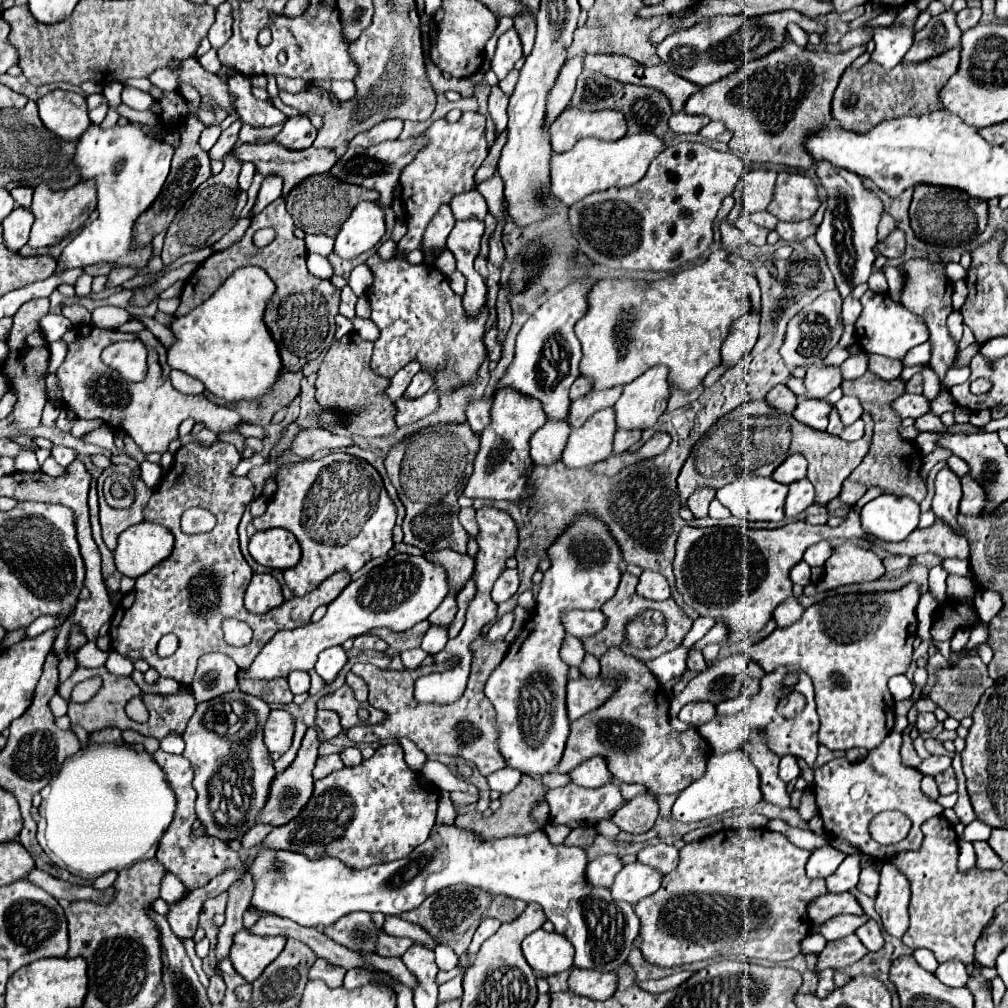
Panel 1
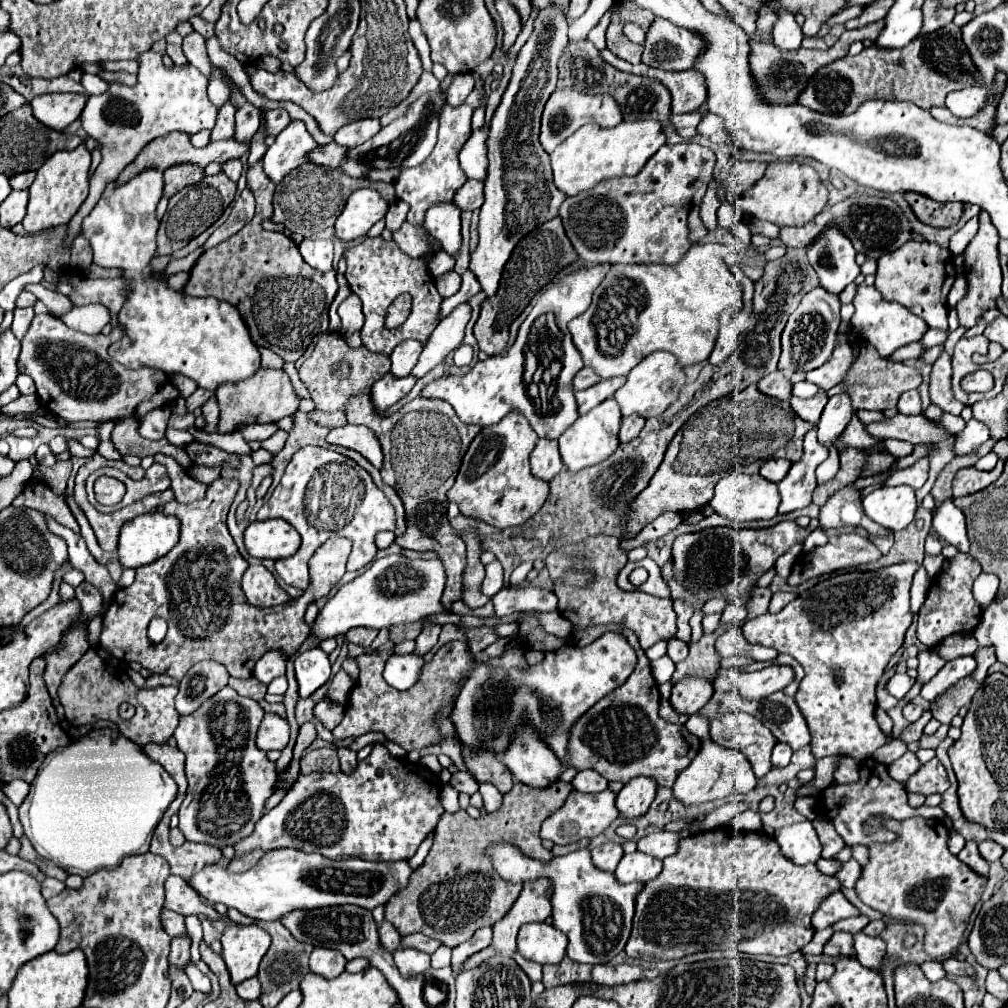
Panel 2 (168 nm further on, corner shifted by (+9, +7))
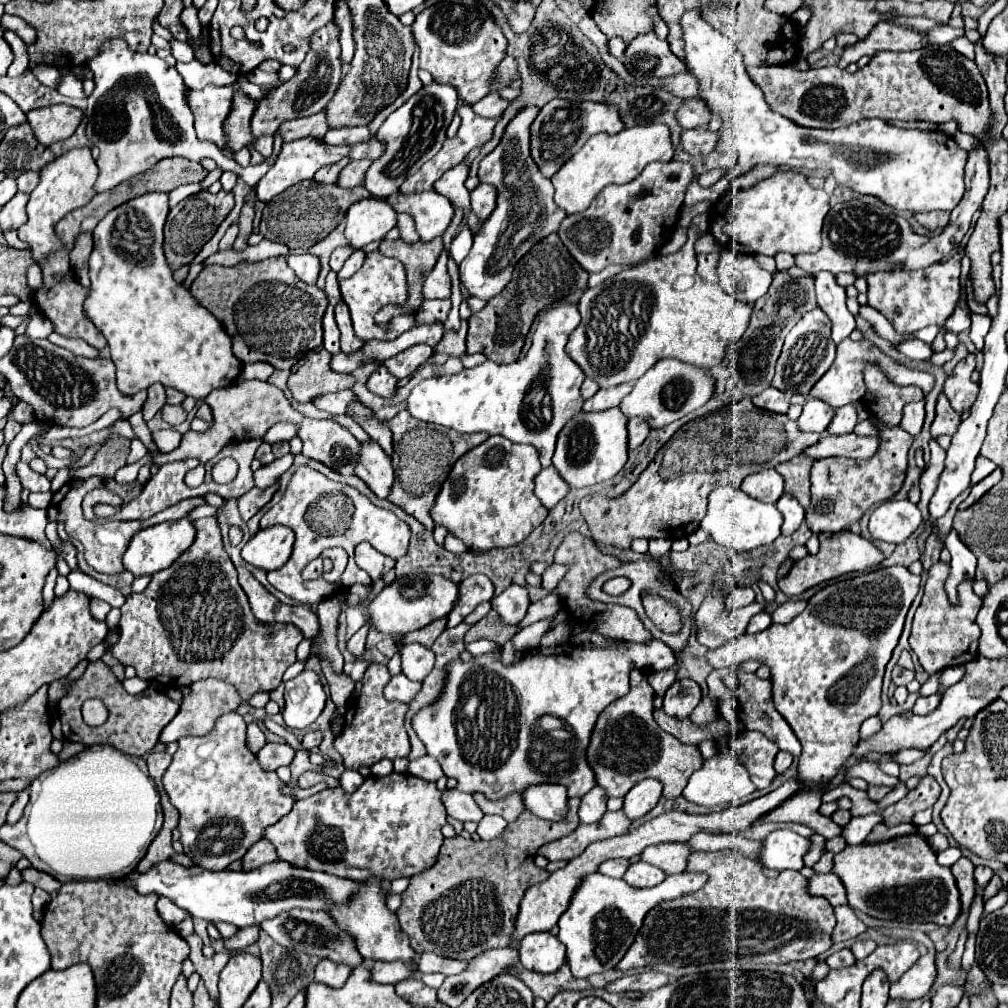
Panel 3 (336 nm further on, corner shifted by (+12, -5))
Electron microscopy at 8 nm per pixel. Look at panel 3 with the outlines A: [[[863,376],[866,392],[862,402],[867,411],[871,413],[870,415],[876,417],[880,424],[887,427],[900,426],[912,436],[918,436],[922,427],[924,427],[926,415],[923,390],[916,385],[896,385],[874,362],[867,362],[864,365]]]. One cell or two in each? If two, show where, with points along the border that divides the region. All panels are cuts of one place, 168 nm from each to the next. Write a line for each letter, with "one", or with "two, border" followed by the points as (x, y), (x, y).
A: two, border (923, 400), (919, 399), (908, 402), (901, 409), (900, 425)

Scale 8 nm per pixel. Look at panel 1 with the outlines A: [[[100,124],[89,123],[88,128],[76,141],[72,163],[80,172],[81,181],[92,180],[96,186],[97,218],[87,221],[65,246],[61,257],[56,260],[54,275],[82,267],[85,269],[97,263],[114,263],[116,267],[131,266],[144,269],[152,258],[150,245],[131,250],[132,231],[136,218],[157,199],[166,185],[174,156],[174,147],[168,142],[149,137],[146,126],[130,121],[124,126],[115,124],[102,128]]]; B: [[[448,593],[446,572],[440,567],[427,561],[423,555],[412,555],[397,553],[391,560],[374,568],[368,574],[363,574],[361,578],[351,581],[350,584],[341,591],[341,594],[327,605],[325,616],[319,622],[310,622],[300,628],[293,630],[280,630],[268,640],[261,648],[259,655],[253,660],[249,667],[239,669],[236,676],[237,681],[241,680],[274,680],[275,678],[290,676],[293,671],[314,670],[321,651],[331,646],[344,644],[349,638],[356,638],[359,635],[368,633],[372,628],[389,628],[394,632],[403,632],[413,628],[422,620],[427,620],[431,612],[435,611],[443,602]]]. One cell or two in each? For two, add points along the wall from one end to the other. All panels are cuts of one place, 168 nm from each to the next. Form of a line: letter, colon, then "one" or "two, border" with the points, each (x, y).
A: one
B: one

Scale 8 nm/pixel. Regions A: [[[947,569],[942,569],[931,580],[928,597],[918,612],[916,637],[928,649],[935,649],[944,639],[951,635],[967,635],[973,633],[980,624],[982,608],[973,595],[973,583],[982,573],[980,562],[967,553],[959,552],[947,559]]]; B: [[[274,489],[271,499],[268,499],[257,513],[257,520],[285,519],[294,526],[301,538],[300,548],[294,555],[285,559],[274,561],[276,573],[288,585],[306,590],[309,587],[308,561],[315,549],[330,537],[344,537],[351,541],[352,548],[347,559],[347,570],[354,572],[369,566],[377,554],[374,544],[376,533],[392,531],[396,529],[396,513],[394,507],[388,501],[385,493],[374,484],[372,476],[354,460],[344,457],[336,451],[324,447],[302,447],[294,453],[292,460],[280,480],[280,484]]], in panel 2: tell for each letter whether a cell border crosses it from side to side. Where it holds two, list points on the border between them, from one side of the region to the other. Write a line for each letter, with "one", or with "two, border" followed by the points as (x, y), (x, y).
A: one
B: one

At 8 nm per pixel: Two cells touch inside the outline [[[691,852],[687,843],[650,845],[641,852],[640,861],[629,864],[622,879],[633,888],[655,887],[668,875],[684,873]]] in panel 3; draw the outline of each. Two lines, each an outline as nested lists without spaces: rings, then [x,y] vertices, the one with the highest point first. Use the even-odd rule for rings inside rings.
[[[661,842],[658,845],[650,845],[645,848],[641,852],[640,859],[662,869],[668,876],[685,872],[691,852],[692,849],[687,843]]]
[[[640,860],[629,864],[622,879],[633,888],[649,888],[659,885],[666,877],[662,869]]]

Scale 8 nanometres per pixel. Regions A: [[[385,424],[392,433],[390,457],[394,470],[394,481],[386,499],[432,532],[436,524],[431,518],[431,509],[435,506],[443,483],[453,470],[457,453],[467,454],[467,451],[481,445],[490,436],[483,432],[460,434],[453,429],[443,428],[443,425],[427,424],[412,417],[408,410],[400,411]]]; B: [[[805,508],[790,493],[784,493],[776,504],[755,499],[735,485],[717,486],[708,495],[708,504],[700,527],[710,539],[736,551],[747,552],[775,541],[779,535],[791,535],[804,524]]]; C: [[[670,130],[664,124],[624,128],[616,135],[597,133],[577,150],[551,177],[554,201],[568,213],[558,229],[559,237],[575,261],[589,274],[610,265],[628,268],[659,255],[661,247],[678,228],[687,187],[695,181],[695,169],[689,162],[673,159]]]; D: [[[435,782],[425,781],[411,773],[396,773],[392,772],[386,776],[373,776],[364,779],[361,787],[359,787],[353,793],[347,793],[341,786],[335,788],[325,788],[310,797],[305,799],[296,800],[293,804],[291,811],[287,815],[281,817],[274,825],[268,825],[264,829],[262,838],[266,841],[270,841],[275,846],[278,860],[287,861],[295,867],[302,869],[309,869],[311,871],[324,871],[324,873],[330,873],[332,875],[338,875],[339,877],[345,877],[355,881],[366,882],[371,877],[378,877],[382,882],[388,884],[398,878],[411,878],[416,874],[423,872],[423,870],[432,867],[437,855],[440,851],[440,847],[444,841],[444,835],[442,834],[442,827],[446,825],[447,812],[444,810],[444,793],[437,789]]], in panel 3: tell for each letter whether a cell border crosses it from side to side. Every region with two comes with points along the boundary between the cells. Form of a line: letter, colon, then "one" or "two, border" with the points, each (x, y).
A: one
B: two, border (776, 504), (775, 506), (782, 516), (779, 529), (781, 533)
C: two, border (672, 158), (666, 161), (649, 162), (628, 182), (607, 184), (586, 208), (568, 214)
D: one

